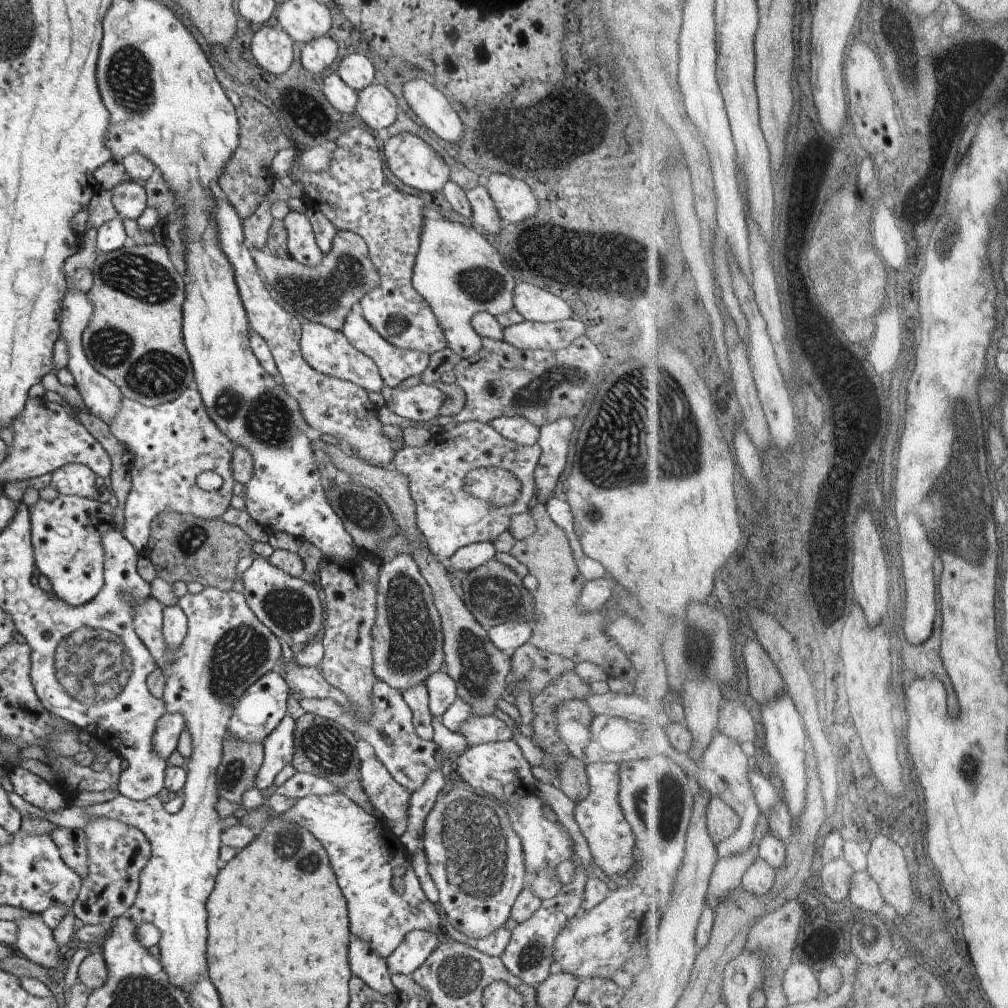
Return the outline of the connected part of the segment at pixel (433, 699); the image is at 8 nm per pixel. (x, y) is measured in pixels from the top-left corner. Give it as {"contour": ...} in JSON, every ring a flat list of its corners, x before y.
{"contour":[[433,672,424,682,429,696,429,709,434,716,443,716,458,697,454,679,446,672]]}

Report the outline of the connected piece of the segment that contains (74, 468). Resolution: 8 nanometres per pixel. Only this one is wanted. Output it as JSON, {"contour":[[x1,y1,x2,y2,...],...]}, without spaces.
{"contour":[[68,463,52,473,51,485,63,495,97,498,98,488,93,470,80,463]]}

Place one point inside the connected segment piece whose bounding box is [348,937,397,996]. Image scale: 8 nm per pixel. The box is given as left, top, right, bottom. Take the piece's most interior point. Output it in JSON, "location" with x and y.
{"location":[364,963]}

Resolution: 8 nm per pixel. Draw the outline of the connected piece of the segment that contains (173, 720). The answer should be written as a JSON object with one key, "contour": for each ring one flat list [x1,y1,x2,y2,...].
{"contour":[[180,713,165,714,160,717,153,736,154,752,165,761,177,749,180,733,185,729]]}

